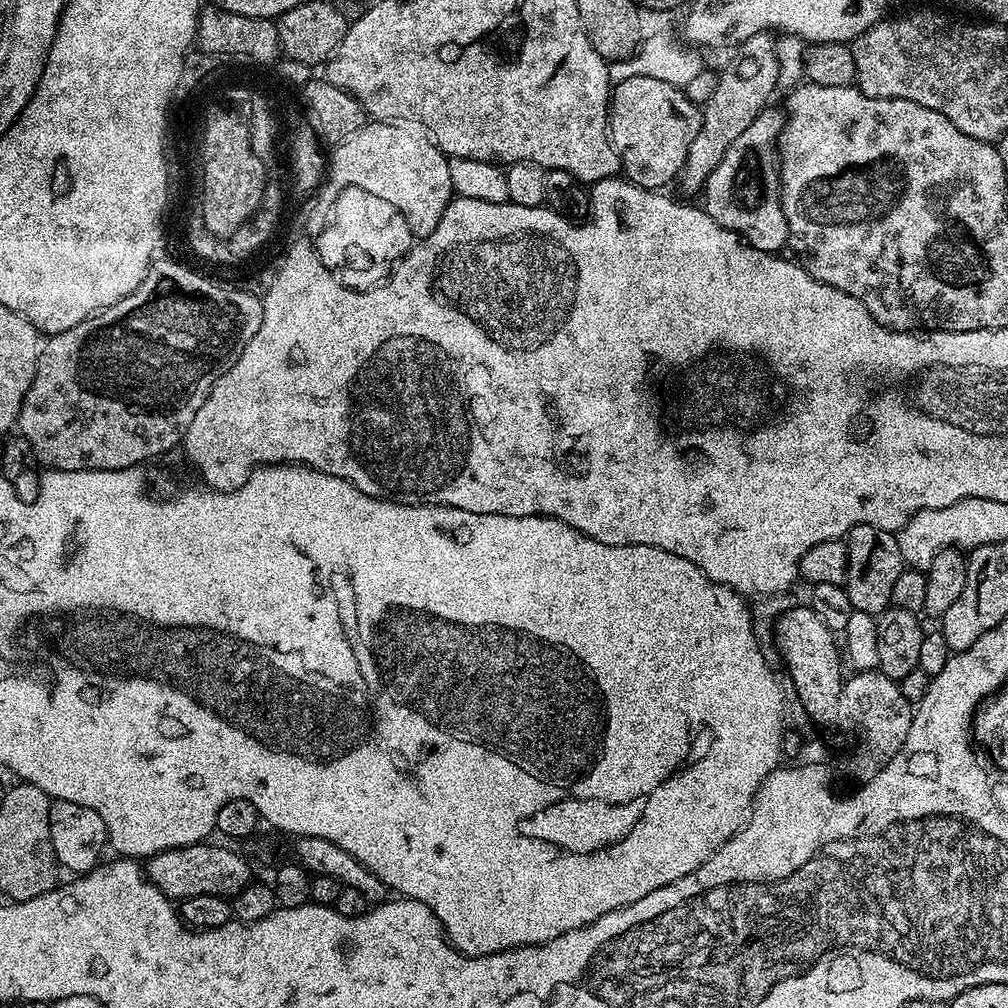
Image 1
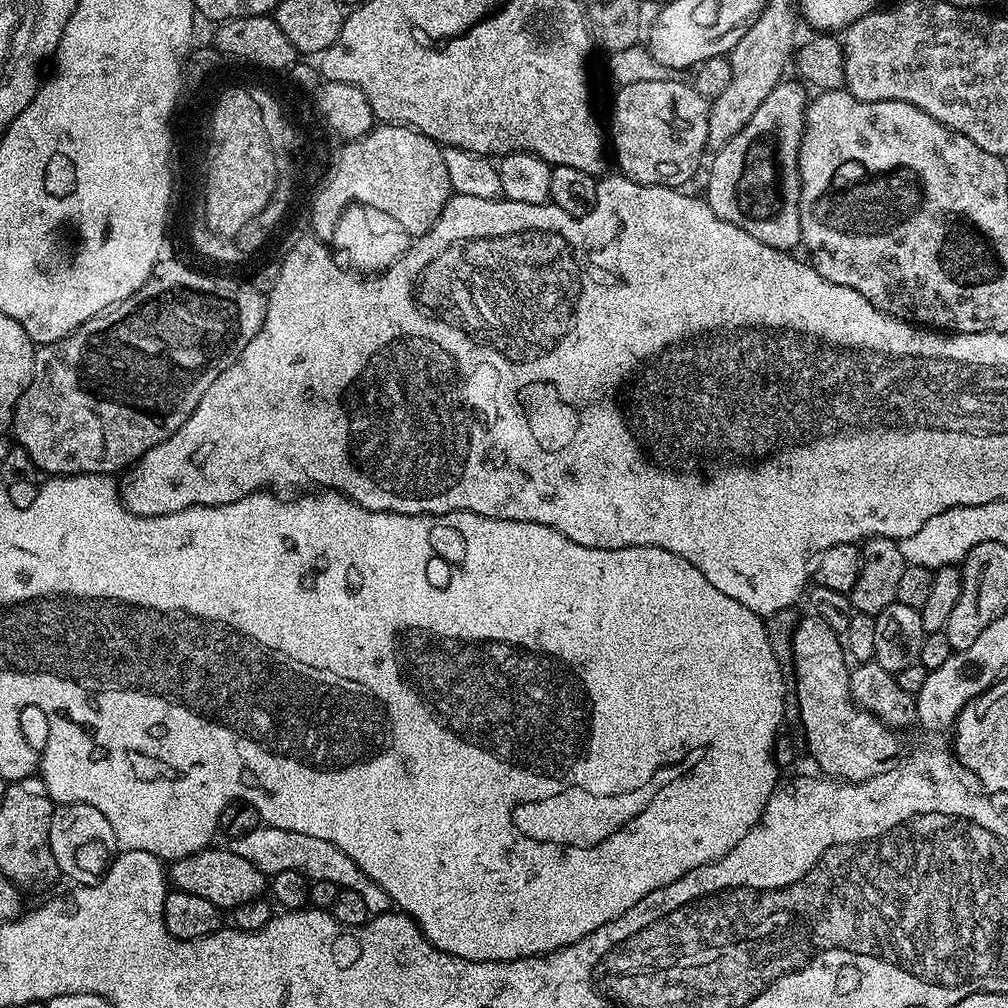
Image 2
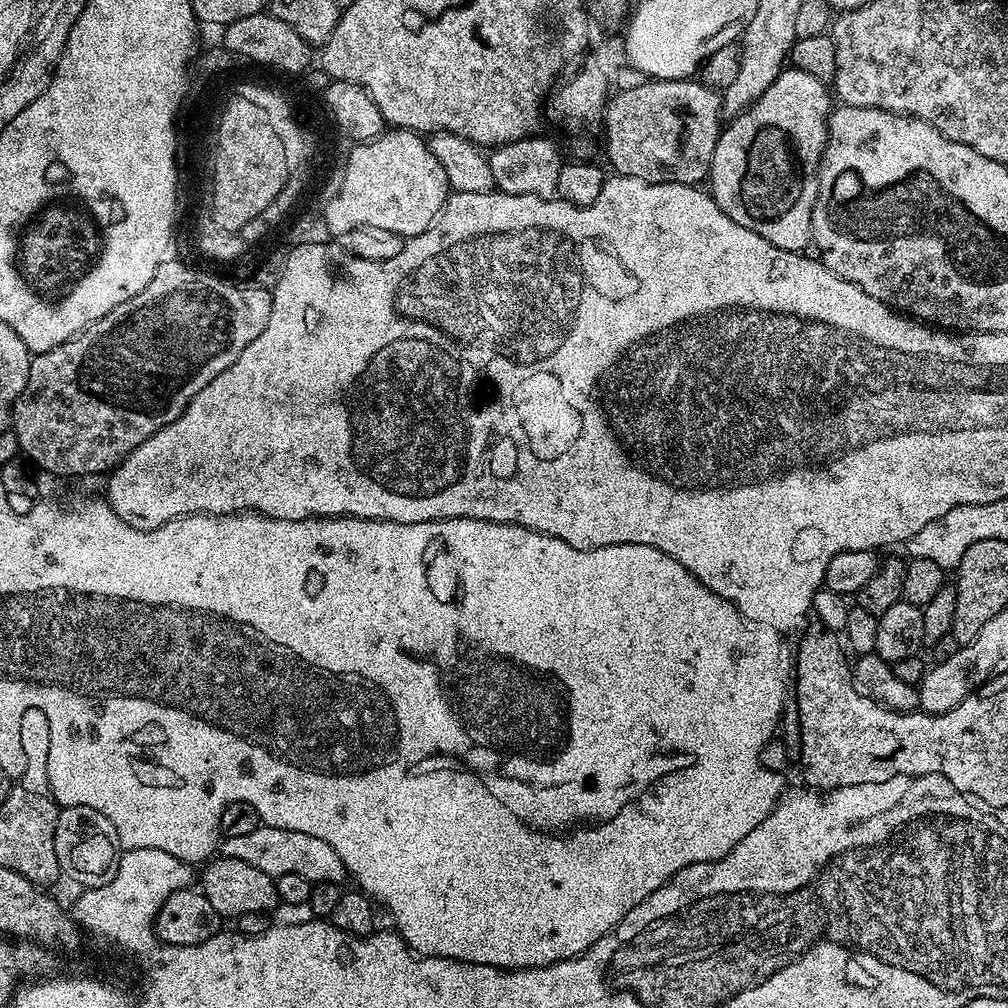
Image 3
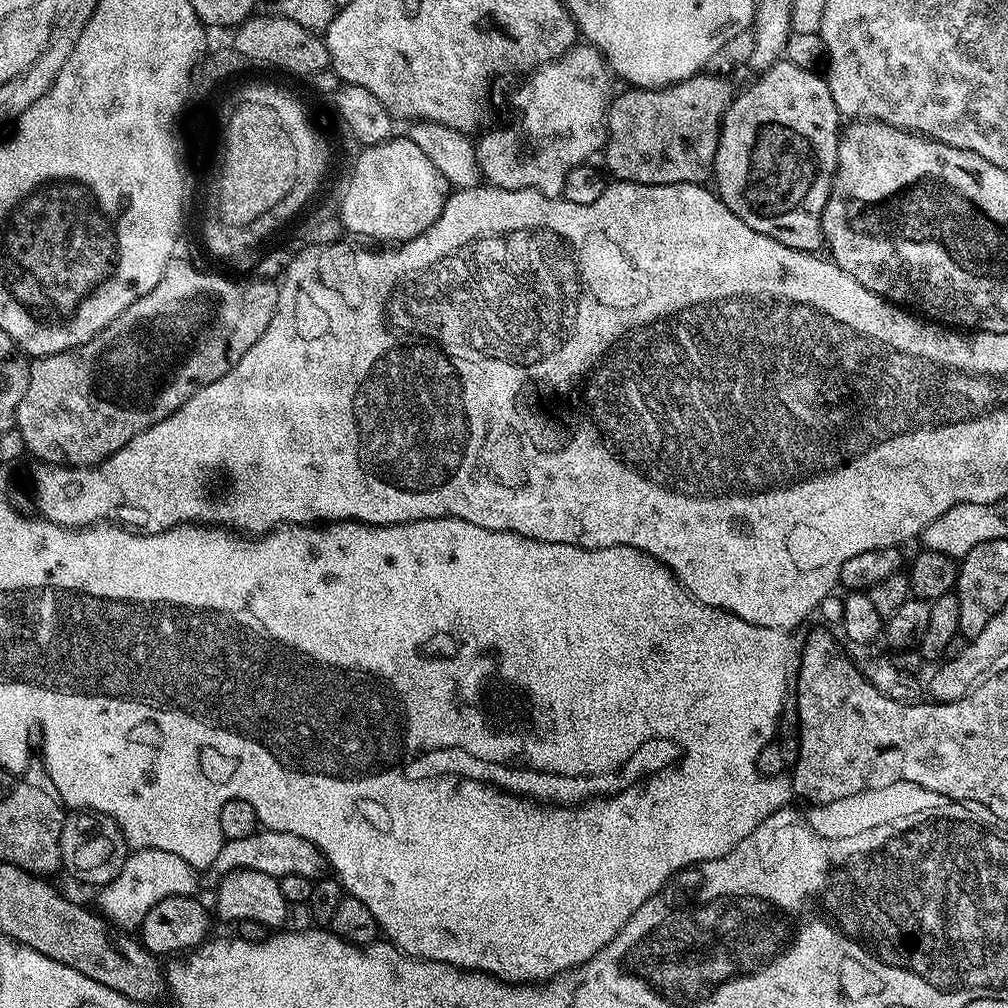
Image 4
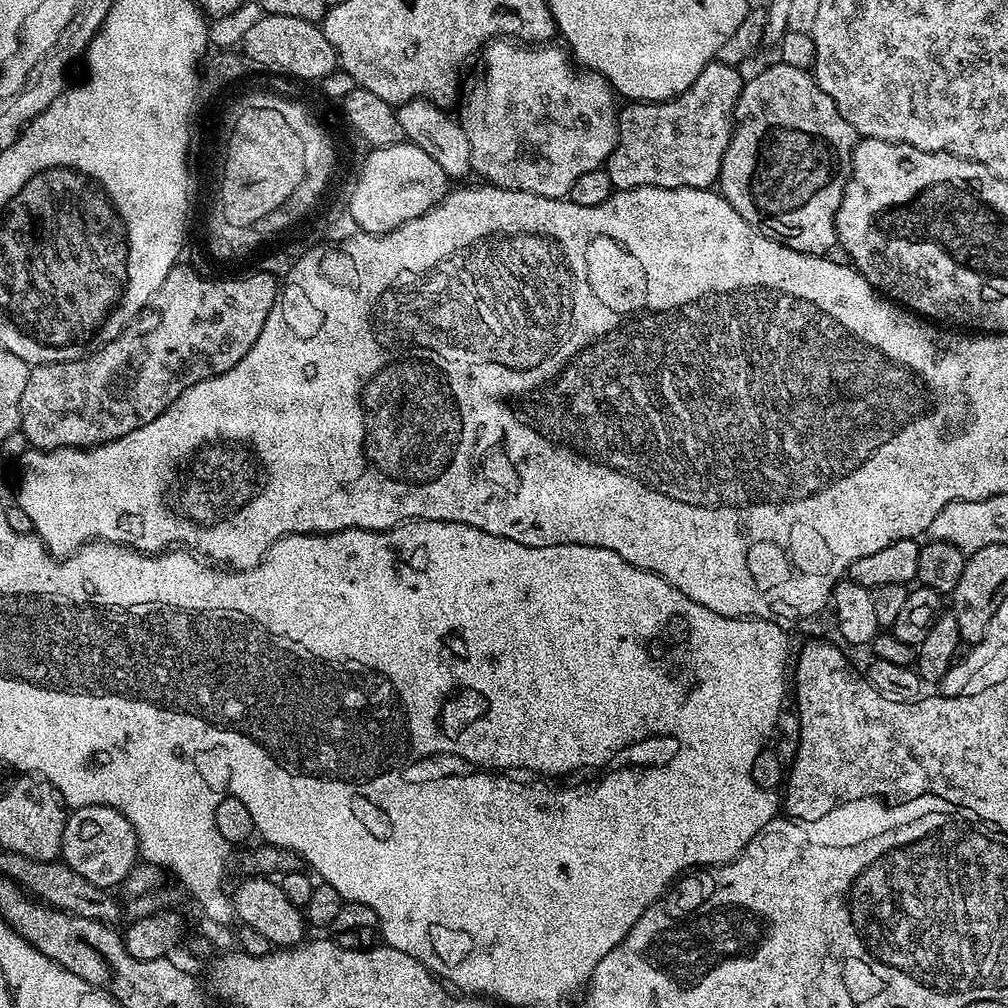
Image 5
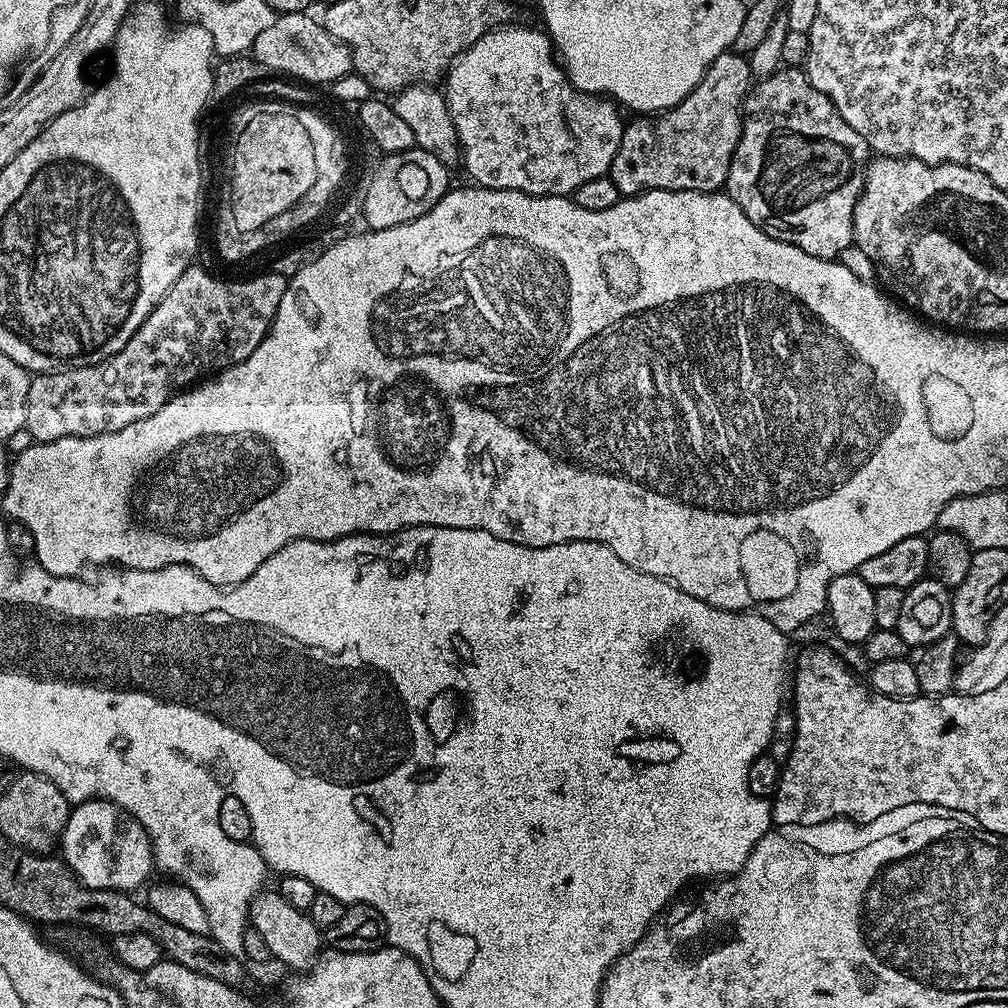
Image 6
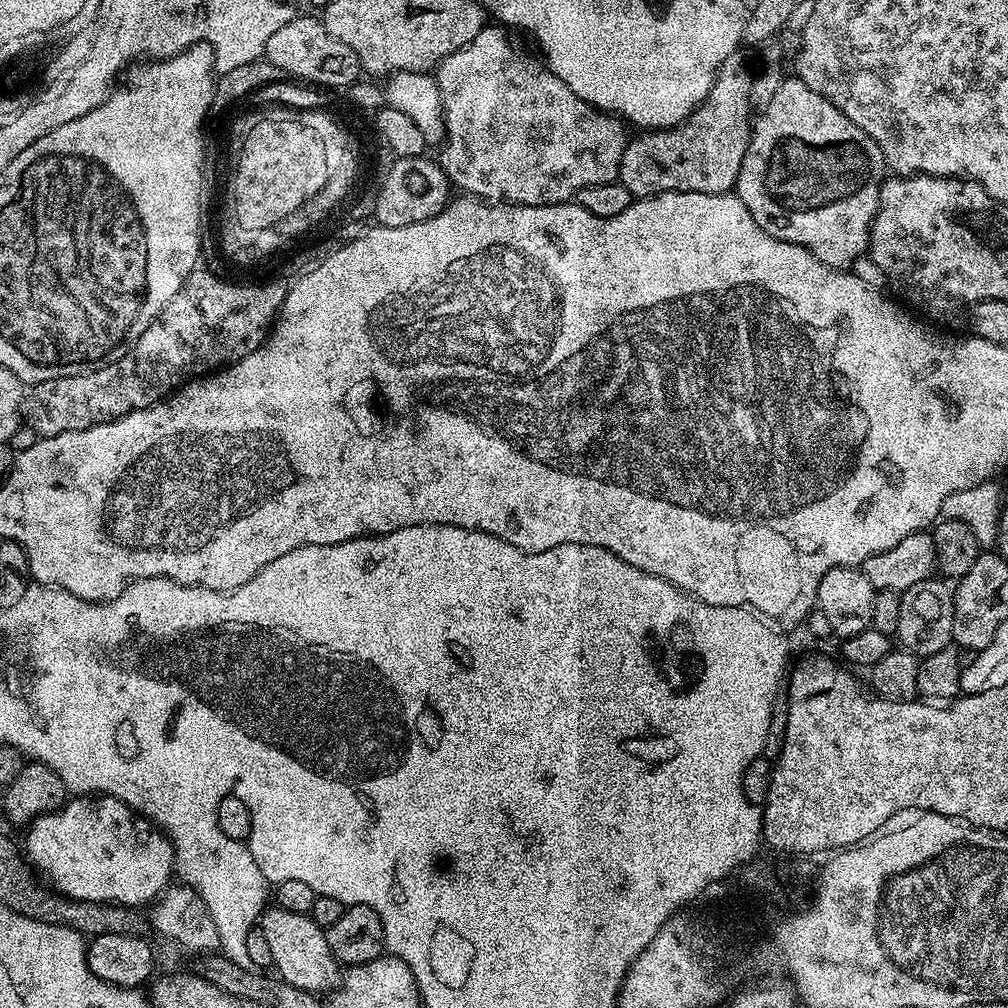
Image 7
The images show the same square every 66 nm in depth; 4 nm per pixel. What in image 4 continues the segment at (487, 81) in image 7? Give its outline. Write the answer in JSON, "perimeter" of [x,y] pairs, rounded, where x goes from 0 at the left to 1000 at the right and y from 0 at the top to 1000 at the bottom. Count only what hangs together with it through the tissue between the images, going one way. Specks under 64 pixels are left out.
{"perimeter":[[[572,42],[568,44],[564,52],[561,52],[552,60],[547,60],[545,63],[537,63],[535,67],[523,72],[519,76],[520,84],[512,91],[512,96],[509,97],[508,103],[512,106],[513,119],[509,121],[505,127],[488,127],[481,133],[477,139],[471,140],[472,156],[476,162],[477,176],[487,186],[501,187],[502,188],[526,188],[537,190],[539,194],[550,194],[553,196],[559,195],[560,192],[560,178],[562,173],[565,173],[565,169],[569,169],[569,165],[574,163],[584,162],[587,154],[598,152],[600,143],[603,142],[603,110],[609,98],[609,90],[607,91],[607,79],[609,80],[608,72],[605,70],[600,59],[582,42]]]}

